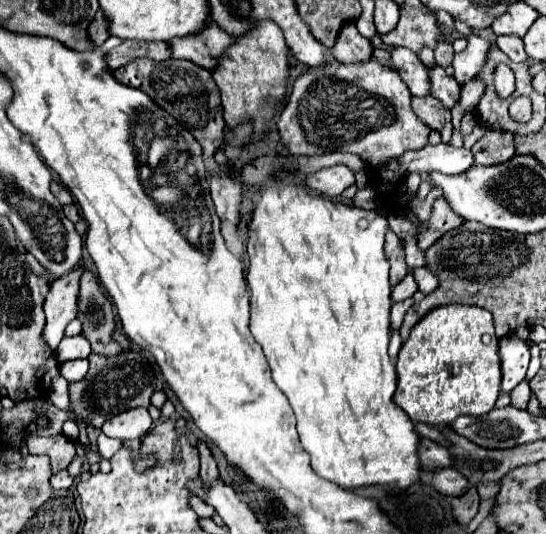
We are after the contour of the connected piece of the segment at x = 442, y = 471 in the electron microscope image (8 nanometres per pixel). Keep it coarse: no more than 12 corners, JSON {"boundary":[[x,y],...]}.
{"boundary":[[437,468],[433,486],[441,494],[461,496],[469,482],[453,468]]}

